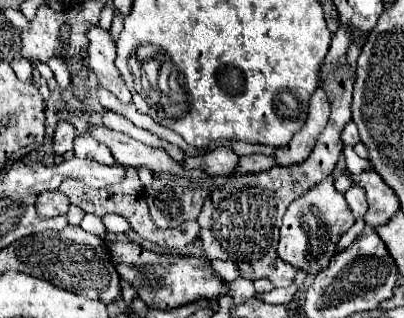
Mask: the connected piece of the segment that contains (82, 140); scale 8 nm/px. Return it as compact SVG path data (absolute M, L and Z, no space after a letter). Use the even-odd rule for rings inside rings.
M78 135L74 139L74 155L82 157L82 159L94 159L94 161L100 161L106 165L114 163L110 149L106 145L102 145L100 141L92 139L90 135Z

